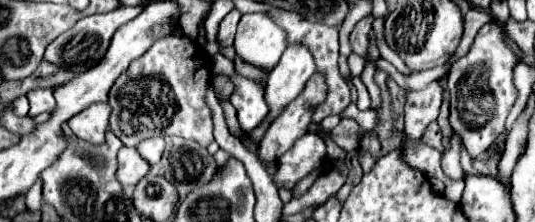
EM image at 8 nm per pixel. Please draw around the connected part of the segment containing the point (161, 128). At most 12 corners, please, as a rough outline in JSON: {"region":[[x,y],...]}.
{"region":[[165,36],[115,80],[111,130],[213,142],[211,56]]}

